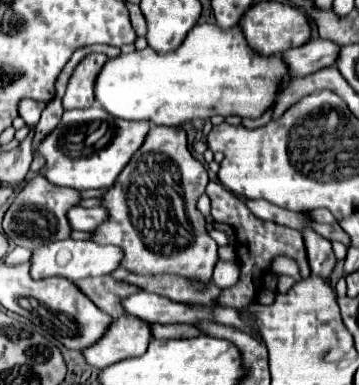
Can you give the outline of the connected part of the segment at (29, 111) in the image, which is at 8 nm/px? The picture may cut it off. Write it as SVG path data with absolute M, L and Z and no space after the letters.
M21 100L19 102L19 116L25 120L25 124L35 126L35 122L39 122L39 116L43 112L43 102L35 102L35 100Z

